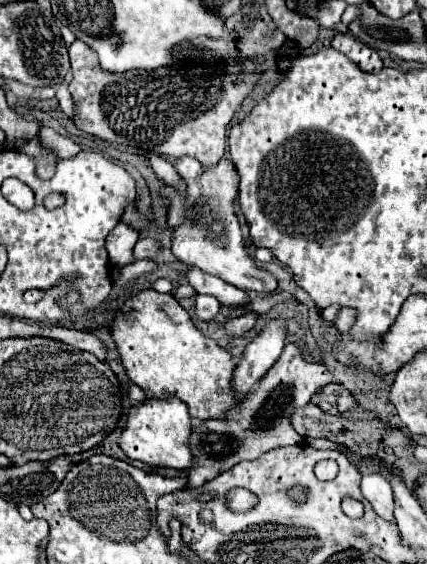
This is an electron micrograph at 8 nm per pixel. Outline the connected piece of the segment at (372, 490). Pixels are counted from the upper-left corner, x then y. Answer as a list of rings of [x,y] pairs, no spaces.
[[[371,471],[361,479],[361,493],[383,519],[393,519],[393,489],[389,479]]]

